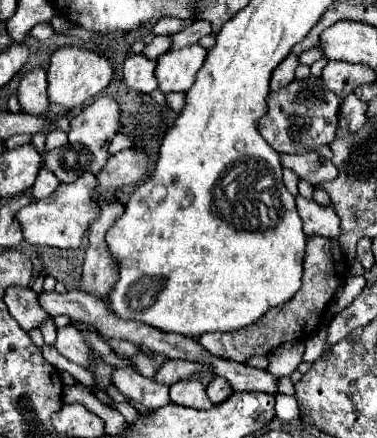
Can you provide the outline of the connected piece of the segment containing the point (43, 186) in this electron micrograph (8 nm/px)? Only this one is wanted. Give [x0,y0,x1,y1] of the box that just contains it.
[32,168,60,198]

